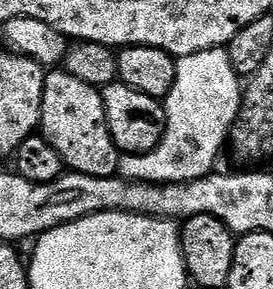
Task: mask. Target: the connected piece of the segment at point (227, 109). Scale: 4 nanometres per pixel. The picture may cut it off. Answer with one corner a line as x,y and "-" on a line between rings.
214,47
201,53
182,56
177,62
177,77
173,81
173,89
165,100
167,109
165,137
161,137
161,141
156,145
154,158
172,159
175,163
199,163
200,172
214,172
215,158
218,157
222,147
224,150
231,134
231,126
239,116
239,110
243,108
244,90
241,76
233,69
229,61
229,53
224,48

